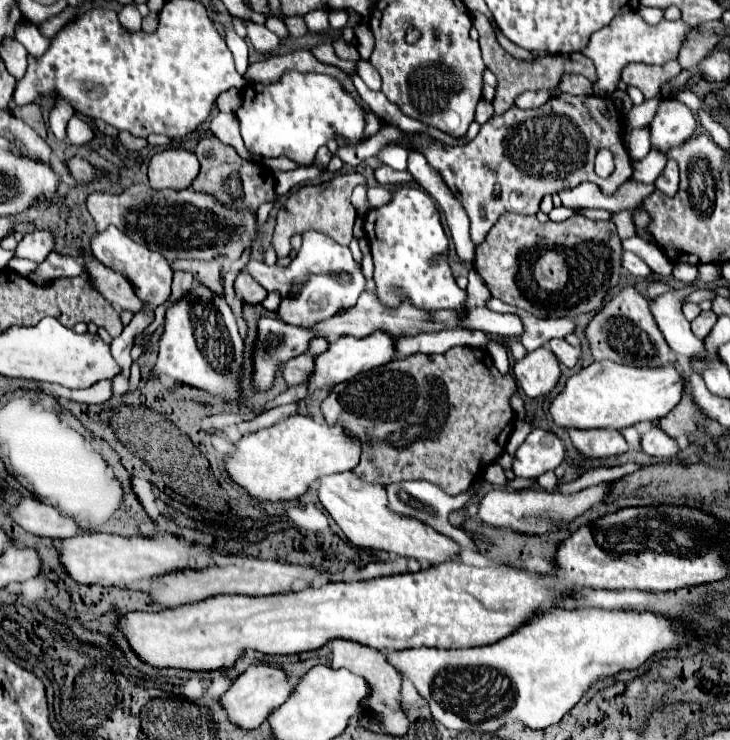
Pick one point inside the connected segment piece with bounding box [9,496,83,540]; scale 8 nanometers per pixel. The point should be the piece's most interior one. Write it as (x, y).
(40, 519)

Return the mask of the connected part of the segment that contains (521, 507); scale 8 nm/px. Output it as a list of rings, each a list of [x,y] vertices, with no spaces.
[[[607,484],[591,486],[591,488],[585,488],[585,490],[571,494],[571,496],[565,496],[559,492],[549,494],[543,490],[535,490],[535,488],[521,490],[521,492],[499,488],[499,490],[491,490],[483,496],[479,510],[477,510],[477,516],[481,522],[491,524],[491,526],[513,528],[523,534],[543,534],[543,532],[547,532],[549,520],[573,520],[575,516],[583,514],[585,510],[595,506],[599,500],[603,500],[605,494],[607,494]]]

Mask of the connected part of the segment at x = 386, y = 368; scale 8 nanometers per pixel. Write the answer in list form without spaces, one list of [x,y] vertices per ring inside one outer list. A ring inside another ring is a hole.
[[[455,346],[445,354],[411,354],[369,370],[365,382],[363,378],[357,382],[361,386],[335,386],[323,400],[321,412],[327,424],[339,424],[349,436],[361,440],[361,460],[353,472],[369,484],[427,480],[449,496],[463,494],[481,470],[505,452],[507,436],[513,432],[511,396],[517,392],[517,382],[511,374],[501,374],[483,348]]]

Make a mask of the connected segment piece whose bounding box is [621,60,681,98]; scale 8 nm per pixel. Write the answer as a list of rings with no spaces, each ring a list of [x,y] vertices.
[[[677,60],[663,66],[647,66],[647,64],[631,64],[623,72],[623,82],[633,84],[643,92],[644,98],[654,98],[661,92],[665,84],[681,74],[681,66]]]

